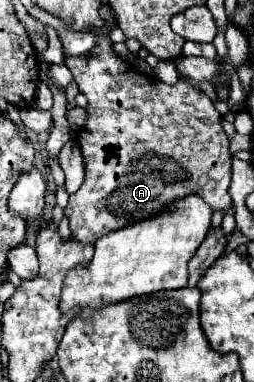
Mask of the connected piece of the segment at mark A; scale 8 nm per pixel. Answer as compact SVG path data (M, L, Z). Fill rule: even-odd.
M99 40L97 46L89 52L87 56L65 56L65 66L71 70L79 90L87 96L87 122L85 126L79 130L77 134L77 144L83 152L83 162L85 162L85 182L81 184L81 188L69 196L69 204L65 208L65 216L69 218L69 228L71 234L77 242L81 244L95 244L101 236L131 226L135 222L143 222L147 218L155 218L155 214L163 214L163 212L171 212L171 206L177 206L177 202L181 198L187 198L191 194L197 194L199 198L203 198L213 212L221 210L223 214L227 214L233 206L233 200L229 196L229 184L231 184L231 154L229 154L229 140L223 132L221 126L221 114L215 110L213 102L201 92L197 90L189 80L179 80L173 86L167 86L163 82L159 82L155 76L145 76L145 74L135 74L135 70L131 70L131 64L121 60L113 50L111 50L111 42L109 40Z

